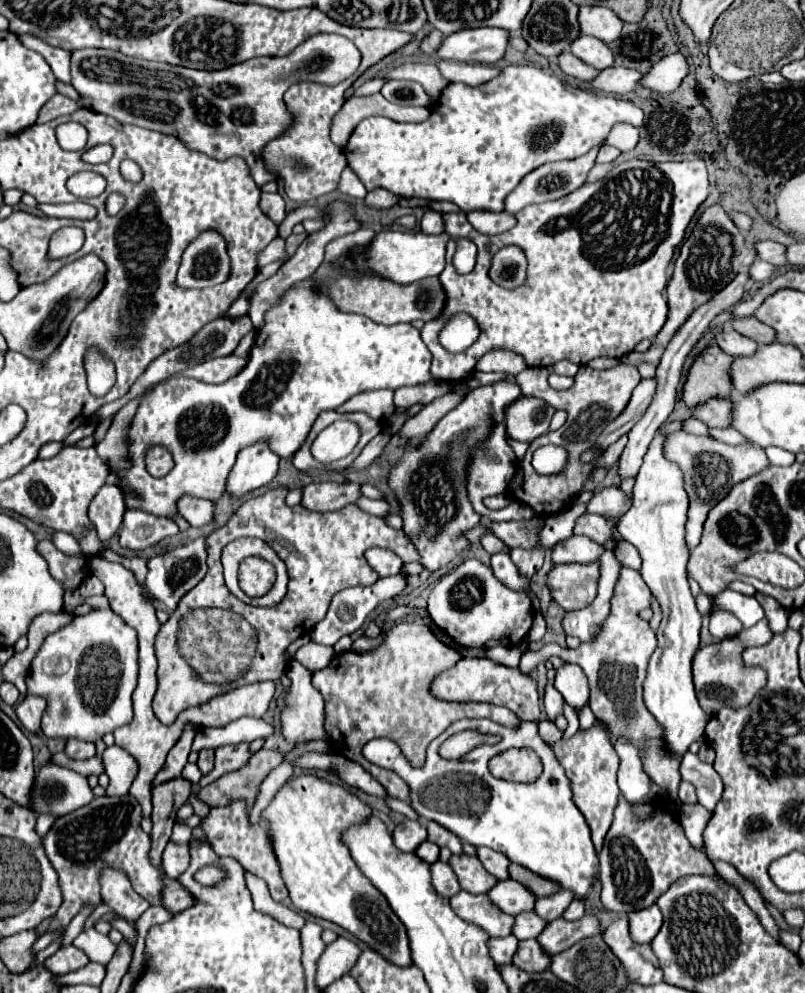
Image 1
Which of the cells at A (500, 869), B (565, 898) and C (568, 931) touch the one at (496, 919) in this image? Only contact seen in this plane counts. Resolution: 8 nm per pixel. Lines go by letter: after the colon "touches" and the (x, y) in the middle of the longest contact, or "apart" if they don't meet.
A: apart
B: apart
C: apart

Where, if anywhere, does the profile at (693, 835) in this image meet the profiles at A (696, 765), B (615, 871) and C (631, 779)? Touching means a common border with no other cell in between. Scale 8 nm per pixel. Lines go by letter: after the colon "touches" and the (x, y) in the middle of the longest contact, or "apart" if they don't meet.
A: touches (704, 807)
B: touches (686, 836)
C: apart

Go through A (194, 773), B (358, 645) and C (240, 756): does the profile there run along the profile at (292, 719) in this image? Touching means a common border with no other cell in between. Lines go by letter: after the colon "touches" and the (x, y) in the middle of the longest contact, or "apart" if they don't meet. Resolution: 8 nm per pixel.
A: apart
B: apart
C: apart

